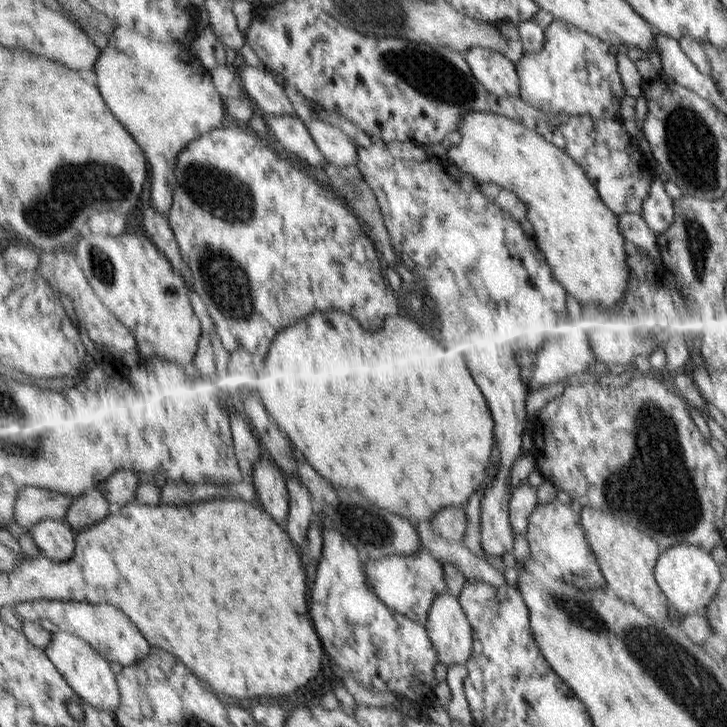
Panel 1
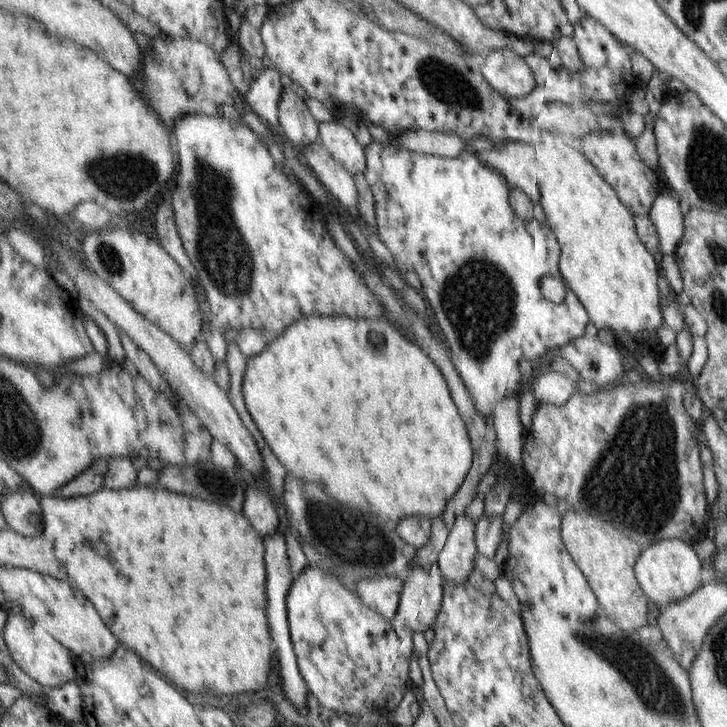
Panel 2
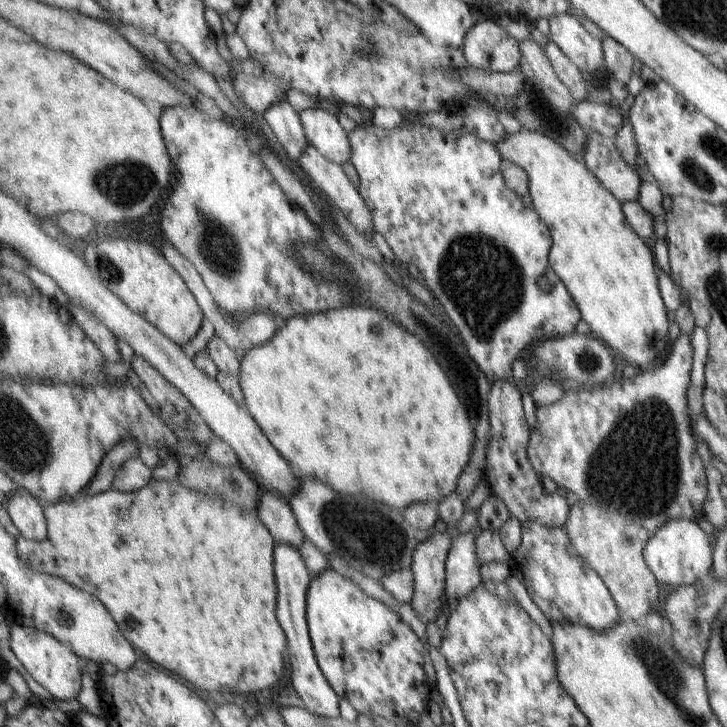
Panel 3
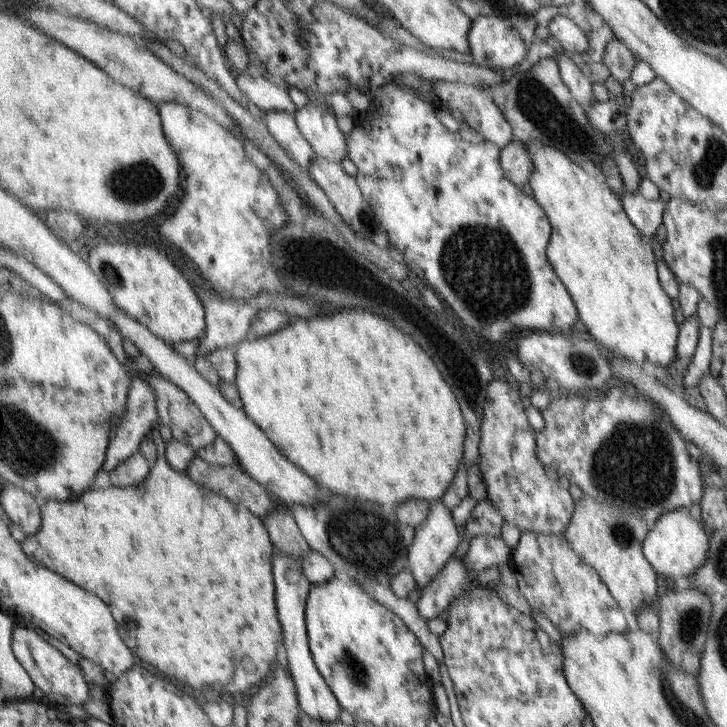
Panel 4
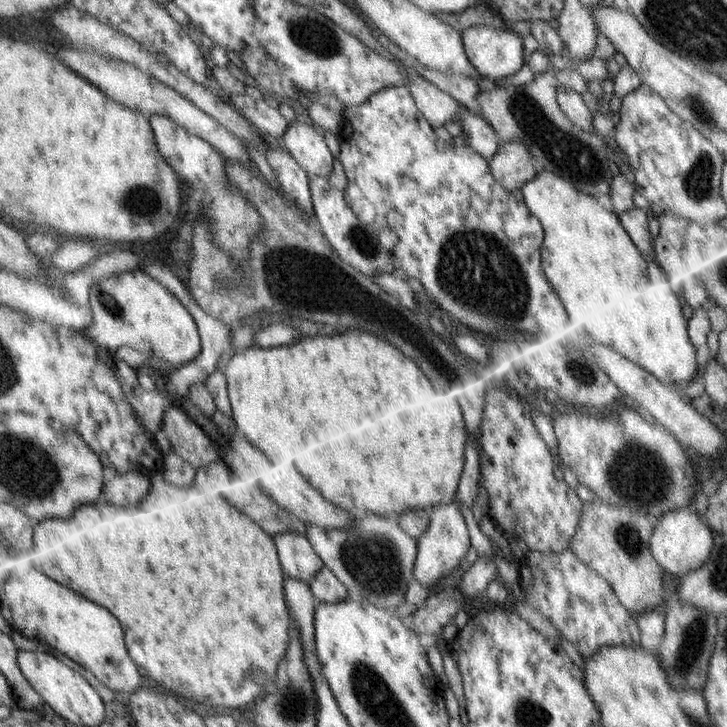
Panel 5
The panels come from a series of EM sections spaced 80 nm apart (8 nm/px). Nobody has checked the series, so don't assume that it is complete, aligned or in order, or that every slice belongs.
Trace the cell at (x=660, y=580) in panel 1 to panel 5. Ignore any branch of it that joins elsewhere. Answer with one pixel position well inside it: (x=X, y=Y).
(x=680, y=542)

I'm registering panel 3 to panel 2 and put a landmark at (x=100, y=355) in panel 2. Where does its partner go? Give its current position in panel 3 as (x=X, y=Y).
(x=102, y=363)

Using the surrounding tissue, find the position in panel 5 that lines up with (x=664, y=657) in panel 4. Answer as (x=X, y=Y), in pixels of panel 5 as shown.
(x=675, y=664)

